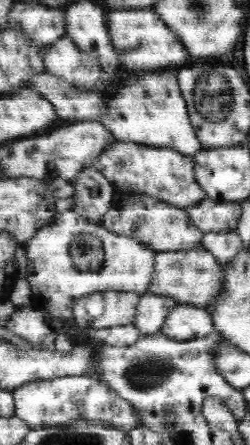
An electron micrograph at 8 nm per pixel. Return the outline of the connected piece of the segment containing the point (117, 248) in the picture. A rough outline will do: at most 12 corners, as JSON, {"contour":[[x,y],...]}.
{"contour":[[69,209],[25,244],[30,305],[145,293],[155,252]]}

